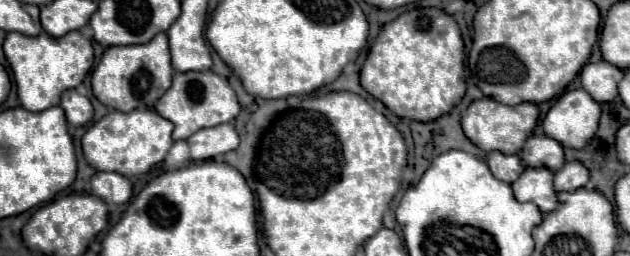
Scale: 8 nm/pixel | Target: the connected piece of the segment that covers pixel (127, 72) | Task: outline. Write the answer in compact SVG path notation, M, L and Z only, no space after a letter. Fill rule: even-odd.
M157 34L147 44L137 46L109 46L91 74L91 86L95 98L107 108L119 112L131 112L135 108L153 108L155 102L171 86L171 54L167 46L167 36Z

